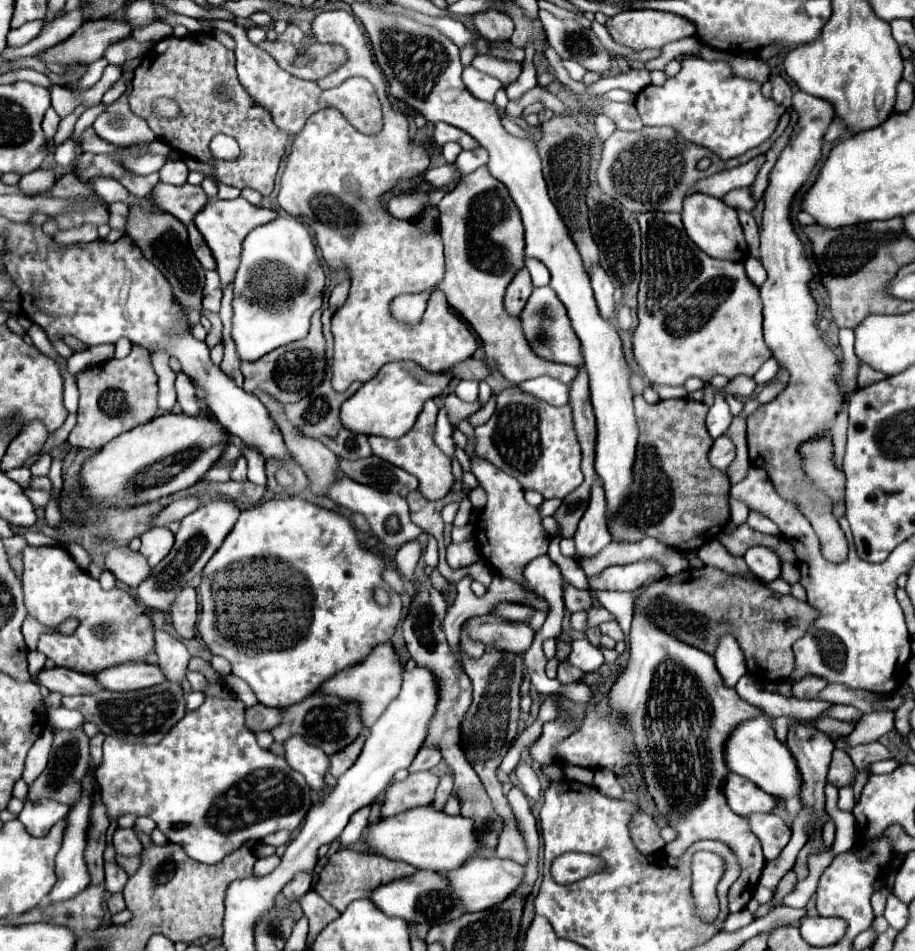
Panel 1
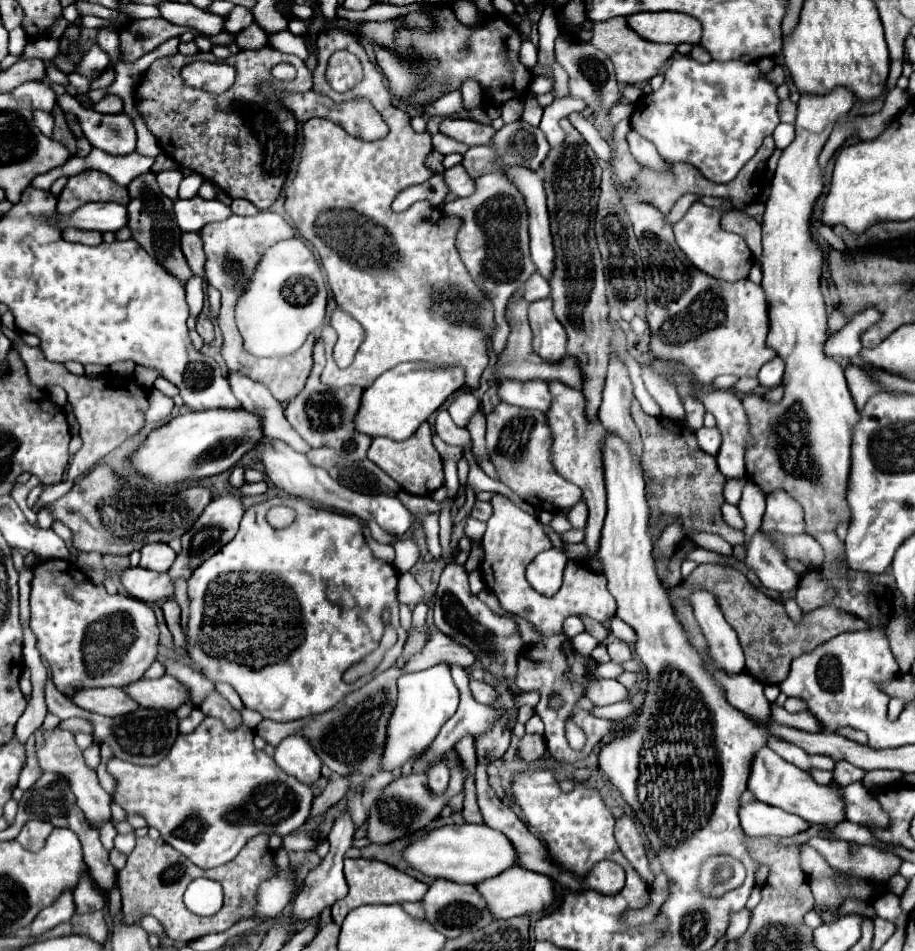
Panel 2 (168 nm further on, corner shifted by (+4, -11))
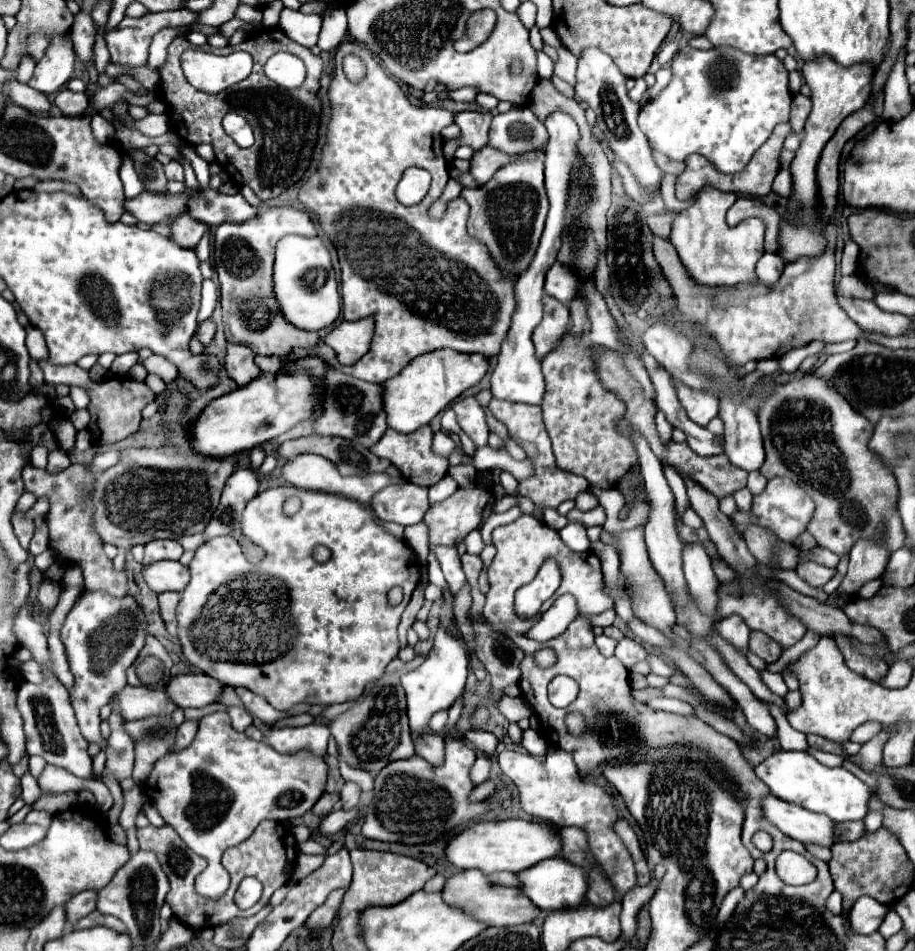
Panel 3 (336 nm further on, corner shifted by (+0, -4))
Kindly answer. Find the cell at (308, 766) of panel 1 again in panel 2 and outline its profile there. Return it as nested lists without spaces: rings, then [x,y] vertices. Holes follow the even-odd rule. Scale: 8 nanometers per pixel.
[[[300,734],[286,736],[274,752],[276,764],[304,784],[314,784],[320,778],[320,758],[310,746],[310,740]]]

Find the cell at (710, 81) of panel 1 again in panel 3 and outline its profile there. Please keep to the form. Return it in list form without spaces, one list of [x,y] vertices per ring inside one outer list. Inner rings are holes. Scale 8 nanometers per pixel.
[[[686,45],[674,55],[670,69],[670,83],[658,93],[654,101],[642,107],[638,125],[652,147],[672,161],[684,161],[688,155],[698,153],[706,157],[720,173],[740,173],[752,155],[770,137],[774,127],[778,123],[786,123],[790,117],[792,95],[788,91],[788,71],[774,55],[748,55],[732,47],[700,51]]]

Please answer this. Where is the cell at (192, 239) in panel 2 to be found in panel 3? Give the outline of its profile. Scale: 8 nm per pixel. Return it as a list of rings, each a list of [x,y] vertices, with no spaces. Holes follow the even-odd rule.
[[[184,213],[182,217],[178,217],[178,219],[172,223],[174,241],[176,241],[178,245],[182,245],[184,249],[194,249],[194,247],[198,245],[198,241],[204,237],[206,231],[208,231],[208,225],[192,219],[188,213]]]

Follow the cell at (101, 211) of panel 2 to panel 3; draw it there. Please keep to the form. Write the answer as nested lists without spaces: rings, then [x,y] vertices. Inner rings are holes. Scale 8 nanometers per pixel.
[[[140,193],[134,199],[124,201],[124,209],[134,215],[138,221],[154,225],[164,219],[174,217],[176,213],[186,211],[188,193],[182,195],[158,195],[158,193]]]

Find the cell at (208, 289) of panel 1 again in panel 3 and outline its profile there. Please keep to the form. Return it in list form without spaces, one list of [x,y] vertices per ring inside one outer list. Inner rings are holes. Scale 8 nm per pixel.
[[[206,319],[204,323],[198,325],[198,339],[200,339],[204,345],[208,345],[208,343],[214,339],[214,333],[216,333],[216,325],[214,325],[212,319]]]

